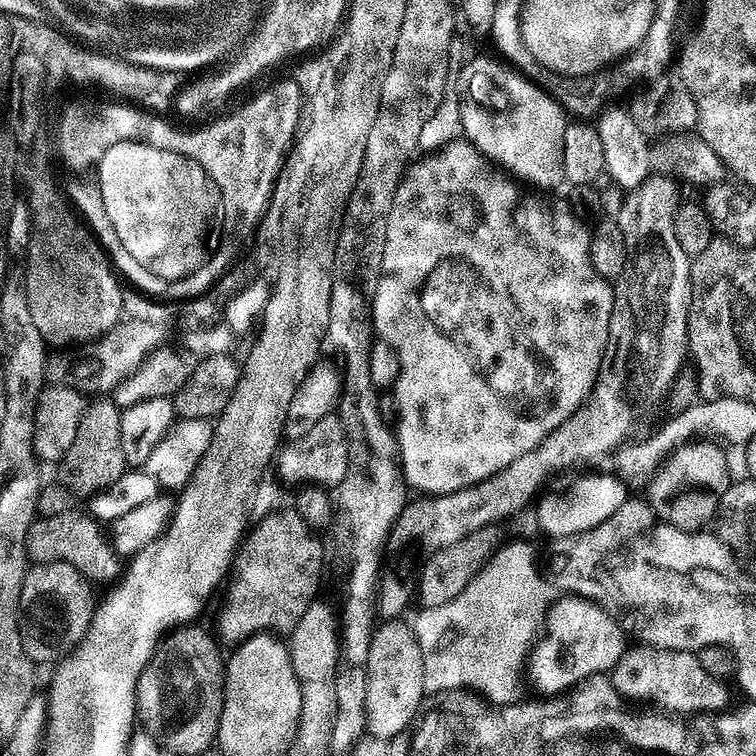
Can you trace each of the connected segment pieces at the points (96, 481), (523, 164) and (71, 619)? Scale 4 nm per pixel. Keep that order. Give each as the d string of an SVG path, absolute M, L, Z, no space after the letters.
M96 398L85 407L82 418L78 422L78 430L74 434L74 442L70 442L70 450L58 462L60 468L59 483L63 484L76 498L90 498L95 492L106 490L126 471L122 458L122 444L118 439L118 418L120 409L111 398Z
M472 58L463 65L462 72L466 77L460 101L463 135L493 165L507 170L517 181L525 180L540 188L563 185L564 109L515 68L496 60Z
M66 562L32 564L29 567L20 595L20 637L22 650L26 650L37 665L51 665L63 660L84 637L94 611L92 588L90 581Z

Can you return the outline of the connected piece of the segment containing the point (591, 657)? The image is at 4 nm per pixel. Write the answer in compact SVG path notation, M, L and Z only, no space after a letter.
M571 594L561 597L553 604L551 601L542 625L543 635L526 656L526 674L528 670L533 686L551 698L575 689L592 676L611 673L626 647L626 633L596 601Z

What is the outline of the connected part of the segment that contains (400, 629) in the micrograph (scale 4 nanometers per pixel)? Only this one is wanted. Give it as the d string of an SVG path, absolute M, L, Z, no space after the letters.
M390 618L373 629L367 662L362 669L366 674L365 731L389 742L415 721L423 705L422 698L426 696L422 648L413 625L404 622Z

